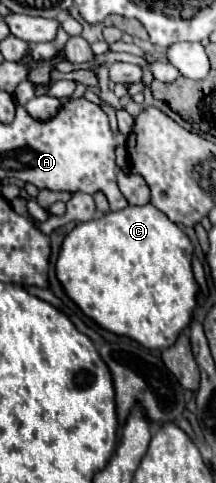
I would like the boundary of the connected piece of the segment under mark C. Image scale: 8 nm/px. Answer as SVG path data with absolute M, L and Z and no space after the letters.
M153 204L127 206L91 222L81 222L65 236L57 258L57 278L83 314L93 318L101 328L127 336L149 350L163 350L173 346L179 334L193 322L199 298L199 286L193 278L191 264L193 254L195 246L191 238L159 208Z

